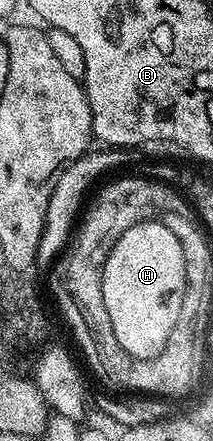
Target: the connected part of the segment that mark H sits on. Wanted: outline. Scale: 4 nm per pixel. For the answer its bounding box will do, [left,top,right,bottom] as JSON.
[102,220,186,363]

